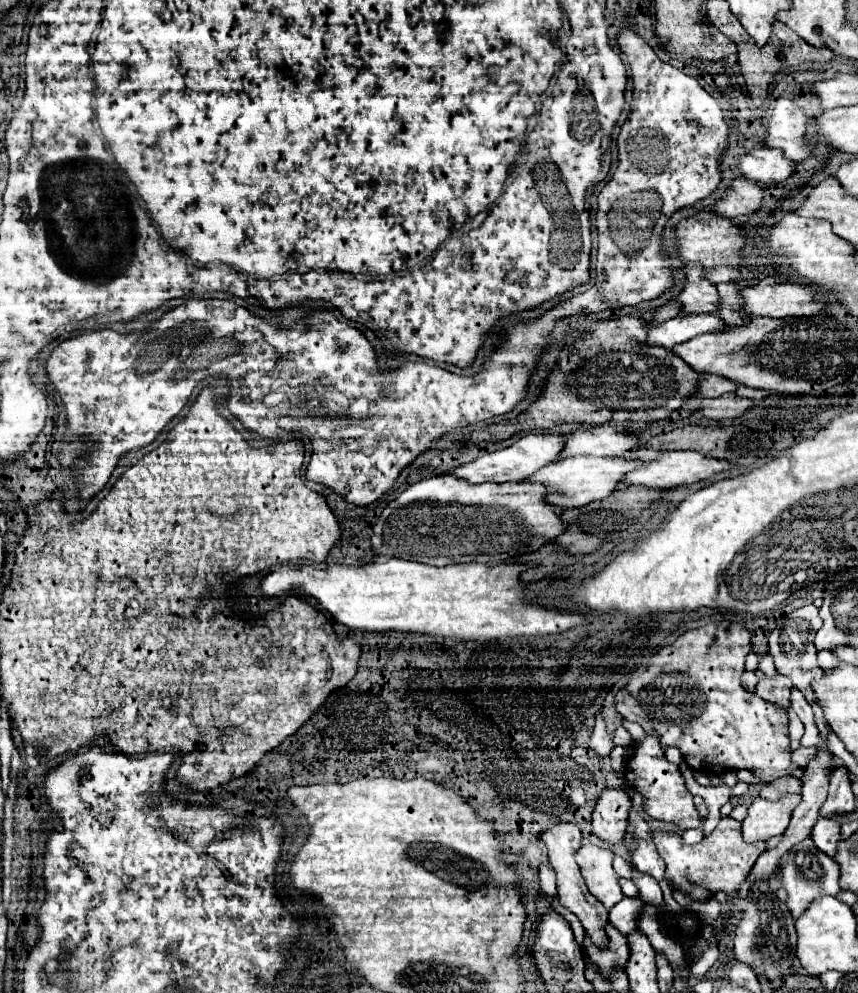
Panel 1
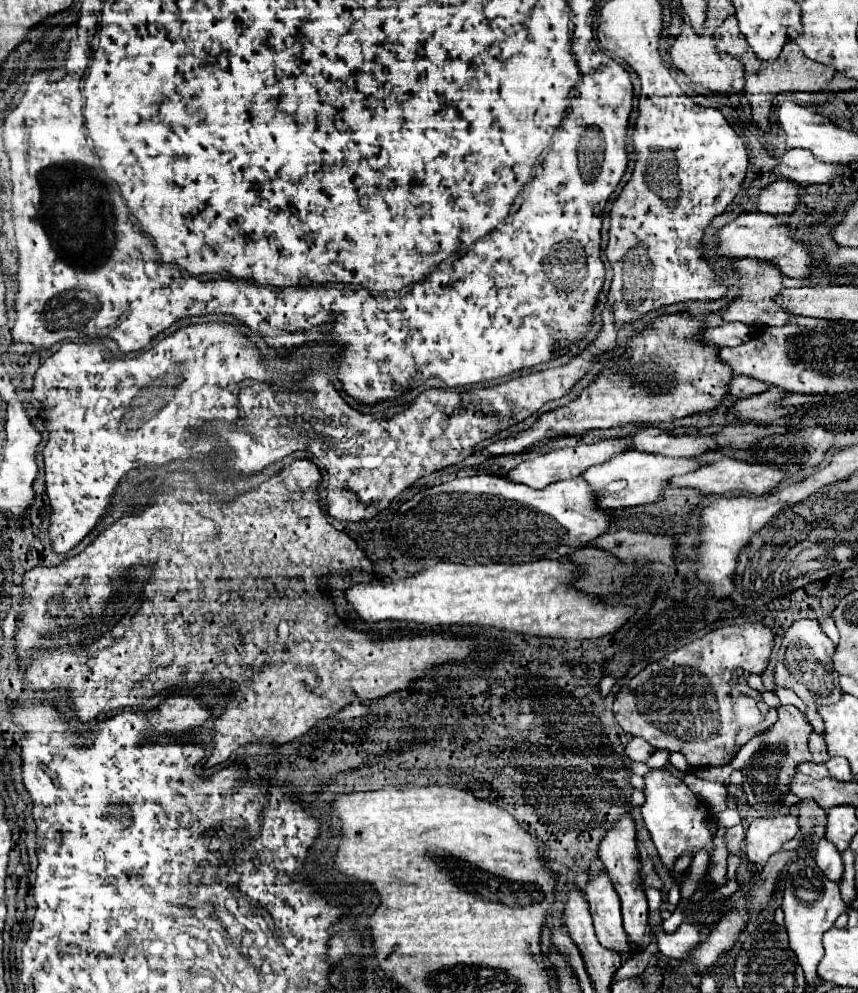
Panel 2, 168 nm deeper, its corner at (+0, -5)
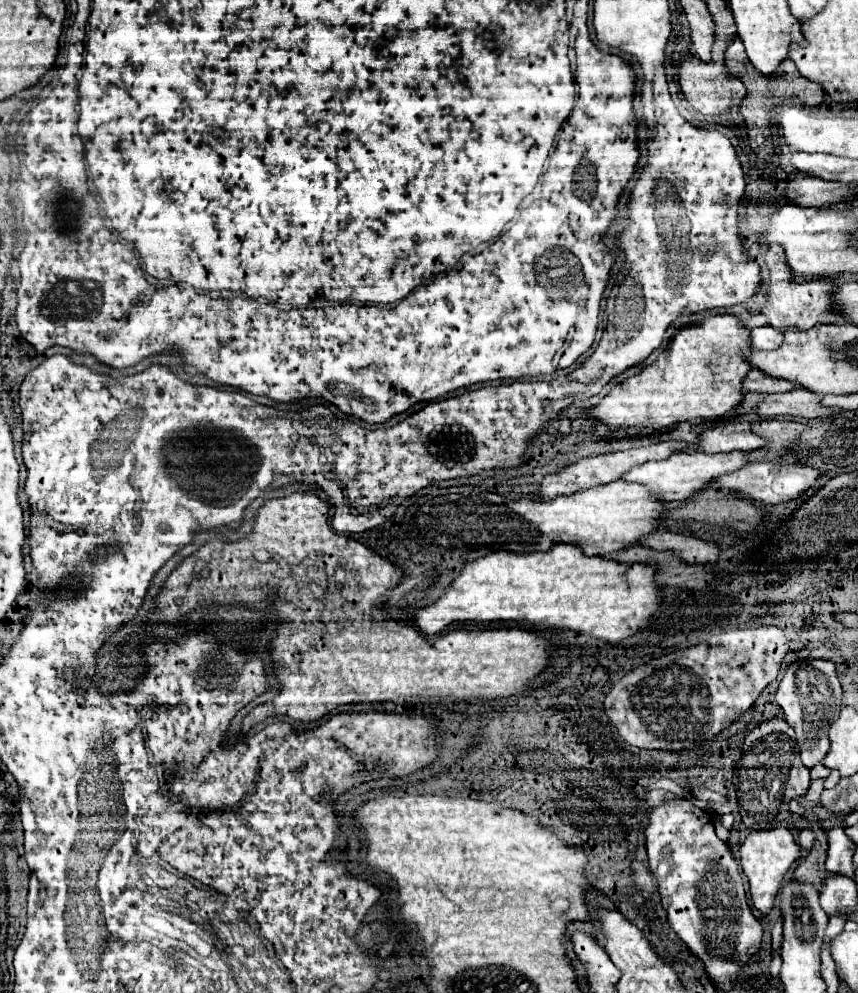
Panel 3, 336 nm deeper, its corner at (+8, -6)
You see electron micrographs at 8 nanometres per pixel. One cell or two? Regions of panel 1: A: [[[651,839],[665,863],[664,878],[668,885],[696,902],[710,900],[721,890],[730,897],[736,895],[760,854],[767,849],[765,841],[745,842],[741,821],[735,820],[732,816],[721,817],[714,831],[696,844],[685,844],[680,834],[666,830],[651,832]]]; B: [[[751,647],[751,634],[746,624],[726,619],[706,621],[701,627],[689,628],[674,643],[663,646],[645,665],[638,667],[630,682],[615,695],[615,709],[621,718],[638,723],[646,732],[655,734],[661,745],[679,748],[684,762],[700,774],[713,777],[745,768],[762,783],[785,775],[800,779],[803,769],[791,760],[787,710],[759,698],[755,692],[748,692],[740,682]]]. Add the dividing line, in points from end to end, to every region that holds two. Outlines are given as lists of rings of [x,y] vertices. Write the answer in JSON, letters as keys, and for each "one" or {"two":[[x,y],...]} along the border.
{"A":"one","B":"one"}

